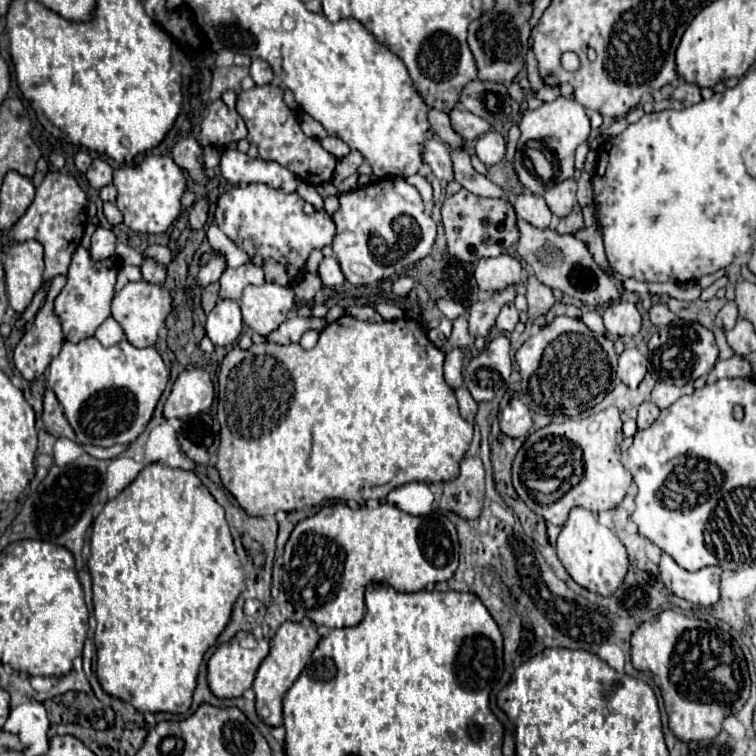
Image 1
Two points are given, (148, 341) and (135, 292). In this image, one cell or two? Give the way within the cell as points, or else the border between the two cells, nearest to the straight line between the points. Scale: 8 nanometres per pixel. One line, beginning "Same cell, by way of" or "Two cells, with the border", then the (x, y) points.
Same cell, by way of (152, 324)

